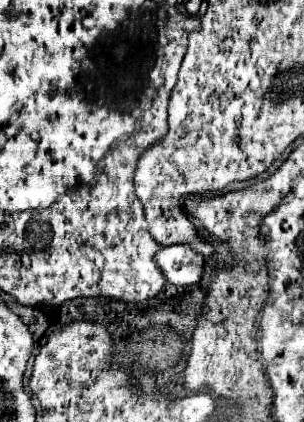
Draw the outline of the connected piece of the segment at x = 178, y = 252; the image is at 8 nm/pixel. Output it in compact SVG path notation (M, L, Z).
M186 245L164 247L154 255L154 261L172 285L194 285L202 277L204 257Z

